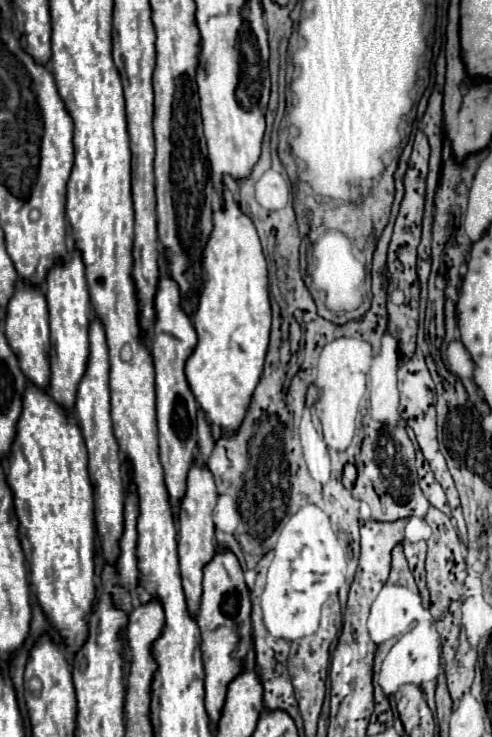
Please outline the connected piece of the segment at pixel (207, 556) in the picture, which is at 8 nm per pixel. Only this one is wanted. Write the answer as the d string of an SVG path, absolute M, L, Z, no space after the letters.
M198 460L192 462L186 480L186 494L178 504L178 558L180 558L180 574L184 582L184 590L188 596L188 606L192 612L198 612L200 588L202 588L202 568L208 564L216 552L216 538L214 538L214 520L212 508L216 506L218 492L214 486L212 472L208 466L200 464Z

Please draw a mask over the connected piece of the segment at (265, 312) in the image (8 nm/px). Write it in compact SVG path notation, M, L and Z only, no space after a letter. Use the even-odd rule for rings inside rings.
M224 186L224 206L212 214L214 228L208 246L204 248L204 290L200 294L198 310L194 314L194 328L198 334L198 344L186 362L188 382L192 392L206 412L206 420L216 422L224 434L238 430L246 408L250 404L252 392L260 380L264 356L268 350L270 336L270 300L268 300L268 272L262 246L252 220L240 210L232 192Z

